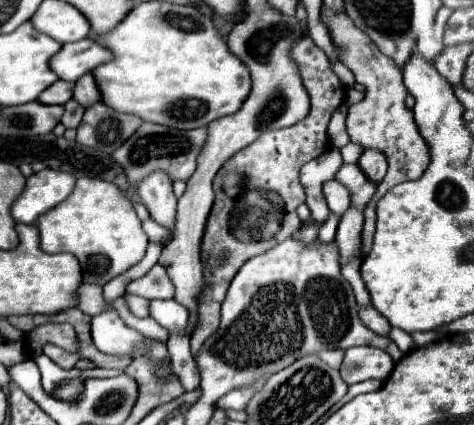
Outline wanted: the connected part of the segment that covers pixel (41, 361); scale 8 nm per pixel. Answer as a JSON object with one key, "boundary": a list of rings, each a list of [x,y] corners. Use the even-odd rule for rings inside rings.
{"boundary":[[[39,355],[35,357],[35,363],[39,365],[41,369],[41,383],[43,383],[43,389],[51,395],[55,391],[55,387],[65,381],[65,379],[73,379],[73,377],[91,377],[91,369],[89,371],[79,371],[79,369],[71,369],[71,371],[63,371],[59,369],[49,357],[45,355]]]}

